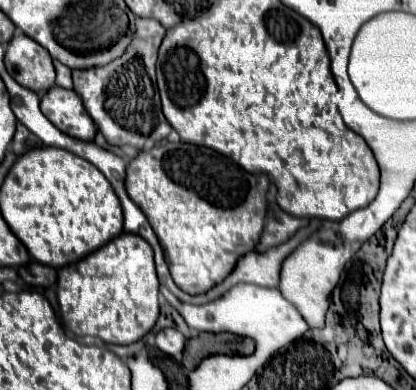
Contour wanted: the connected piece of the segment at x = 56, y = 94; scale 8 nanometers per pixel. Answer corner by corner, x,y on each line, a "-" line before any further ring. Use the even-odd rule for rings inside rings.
52,86
40,98
40,110
64,134
70,134
80,140
94,140
94,122
86,114
84,104
74,90

